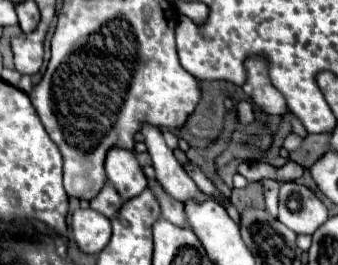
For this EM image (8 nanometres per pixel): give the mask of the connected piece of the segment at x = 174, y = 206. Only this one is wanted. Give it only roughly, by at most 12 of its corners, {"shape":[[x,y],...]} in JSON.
{"shape":[[148,185],[162,207],[162,217],[174,225],[188,227],[184,205],[160,189]]}

